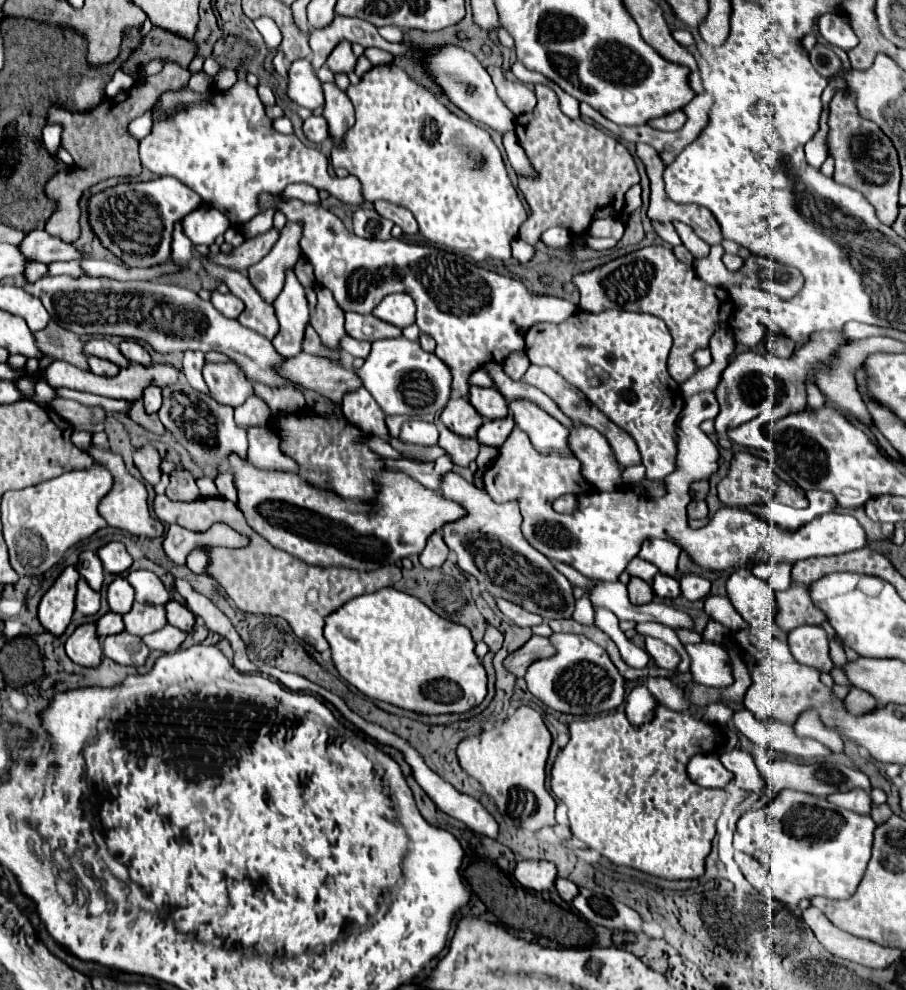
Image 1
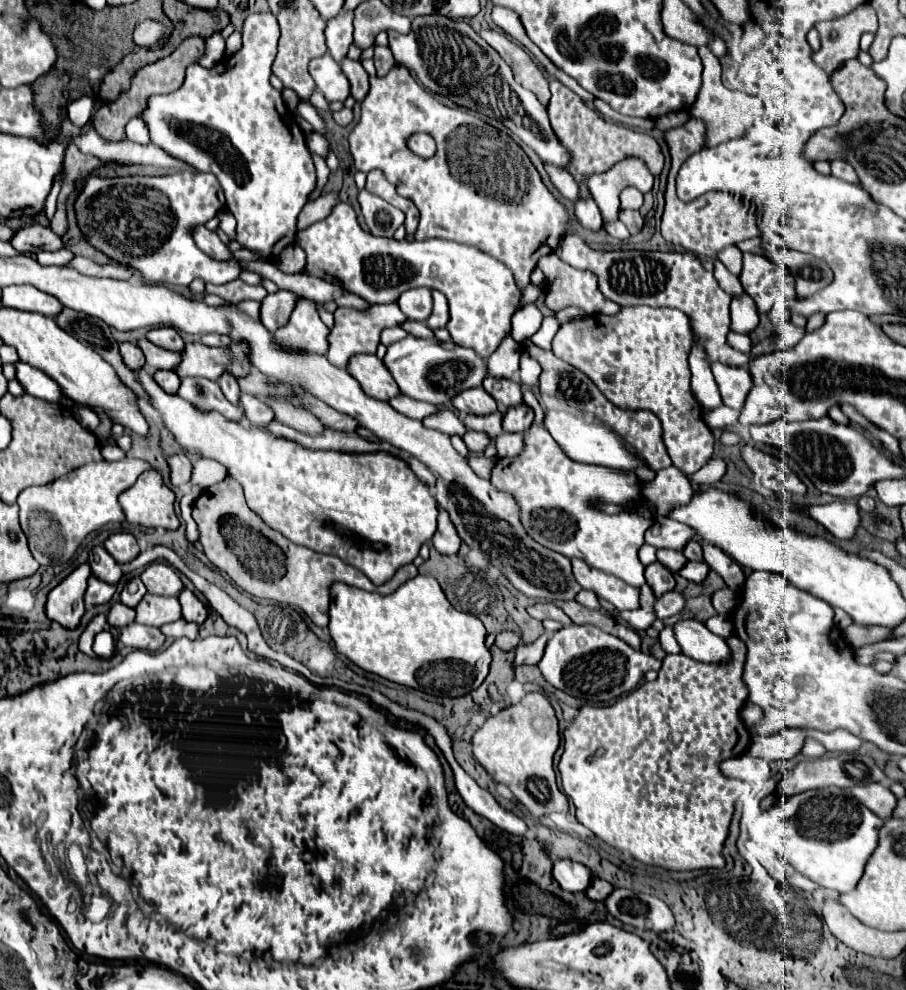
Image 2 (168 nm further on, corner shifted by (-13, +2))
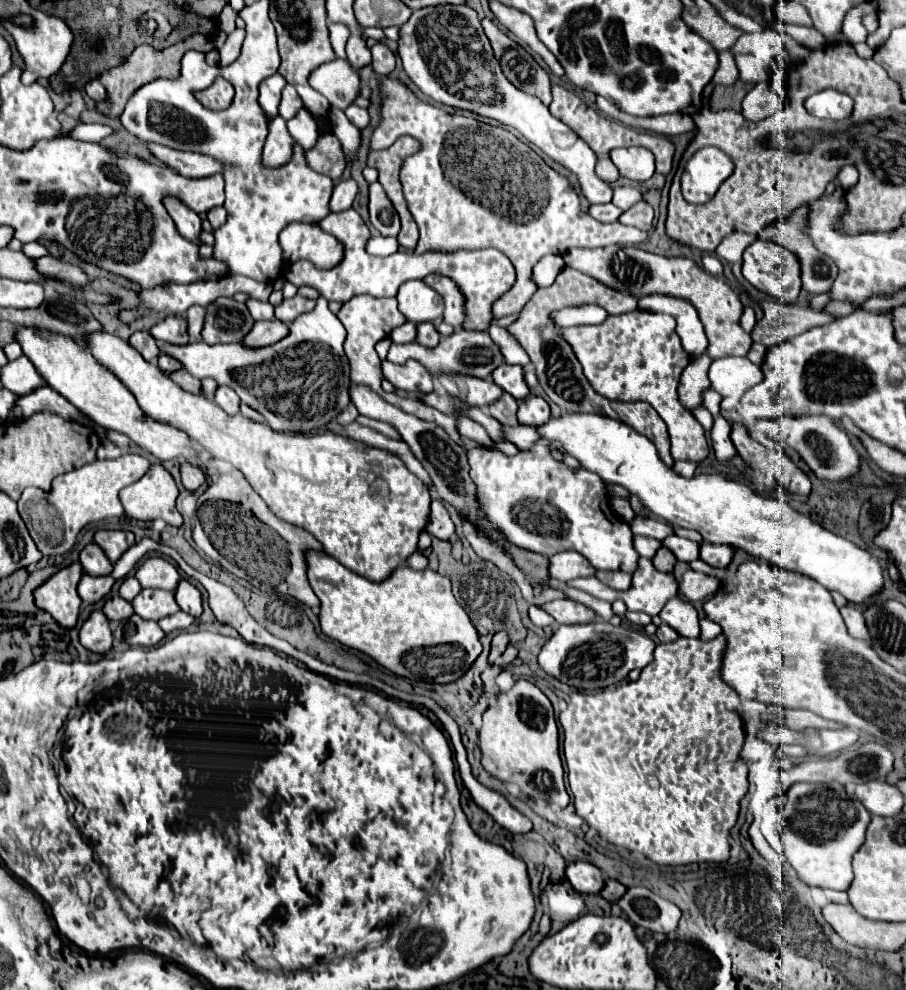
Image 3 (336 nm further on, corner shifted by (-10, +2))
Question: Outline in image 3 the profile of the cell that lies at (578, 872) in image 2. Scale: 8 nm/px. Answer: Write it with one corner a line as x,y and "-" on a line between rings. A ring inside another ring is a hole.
588,862
568,864
566,876
568,876
572,888
582,894
600,894
600,890
604,888
604,876
602,876
600,868
592,866

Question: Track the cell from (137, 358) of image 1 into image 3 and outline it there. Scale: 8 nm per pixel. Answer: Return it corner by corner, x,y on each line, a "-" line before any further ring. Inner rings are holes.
166,316
162,322
158,322
150,334
168,344
188,344
188,332
186,332
186,320
178,316

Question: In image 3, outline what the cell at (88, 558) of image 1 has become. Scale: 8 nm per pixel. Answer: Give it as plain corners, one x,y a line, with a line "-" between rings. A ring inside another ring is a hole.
90,542
84,546
84,550
80,552
80,564
84,568
86,574
92,576
106,576
112,572
112,564
106,558
106,554
102,552
102,548
96,542

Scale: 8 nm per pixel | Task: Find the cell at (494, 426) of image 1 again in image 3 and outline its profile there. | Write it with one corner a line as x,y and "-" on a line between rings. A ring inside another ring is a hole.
528,396
520,400
518,408
518,420
520,424
532,424
532,426
542,426
550,420
550,406
544,398
538,396

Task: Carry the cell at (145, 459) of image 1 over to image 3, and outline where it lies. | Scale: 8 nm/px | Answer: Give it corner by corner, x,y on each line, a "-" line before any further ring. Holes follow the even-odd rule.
184,462
184,464
180,466
180,472
182,472
182,484
184,484
186,490
190,490
190,492
198,490
198,488
206,482
206,474
204,474
204,470
202,470
200,466
194,466
194,464

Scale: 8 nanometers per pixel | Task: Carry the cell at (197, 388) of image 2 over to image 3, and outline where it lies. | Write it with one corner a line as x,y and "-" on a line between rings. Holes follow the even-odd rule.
180,368
180,370
176,370
176,372
170,372
168,376
170,376
182,390
192,392
192,394
200,394
200,380
196,380
188,370

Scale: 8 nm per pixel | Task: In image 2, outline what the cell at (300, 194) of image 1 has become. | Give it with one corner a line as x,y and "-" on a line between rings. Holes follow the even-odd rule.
313,131
307,138
306,144
311,153
326,159
329,150
329,142
322,135

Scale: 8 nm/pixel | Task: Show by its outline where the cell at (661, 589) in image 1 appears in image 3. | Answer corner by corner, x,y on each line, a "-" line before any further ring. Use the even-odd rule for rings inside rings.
704,542
700,550
700,558
714,568
728,568
728,564
732,562
732,556
734,556
734,548
730,544

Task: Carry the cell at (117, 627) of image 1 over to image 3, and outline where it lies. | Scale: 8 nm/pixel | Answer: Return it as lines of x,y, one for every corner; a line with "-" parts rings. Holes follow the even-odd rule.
120,596
108,598
106,604
104,604
104,608
102,608
102,612
106,614
106,618
108,618
110,622
120,622
120,620
124,620
124,618
128,618
128,616
134,614
132,604
130,604
128,600
120,598

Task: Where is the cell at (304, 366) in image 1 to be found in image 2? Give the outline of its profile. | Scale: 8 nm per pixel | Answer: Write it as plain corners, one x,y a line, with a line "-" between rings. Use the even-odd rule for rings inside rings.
351,356
347,362
347,372
359,382
361,390
375,400
389,402
399,394
393,376
387,372
385,364
377,356

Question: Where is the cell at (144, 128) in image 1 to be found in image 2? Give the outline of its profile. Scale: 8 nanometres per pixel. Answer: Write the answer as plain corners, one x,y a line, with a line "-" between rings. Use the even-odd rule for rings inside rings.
133,118
127,124
125,132
127,132
127,138
131,142
139,142
139,144
147,144
149,142
149,130
147,130
147,124
145,124
143,118

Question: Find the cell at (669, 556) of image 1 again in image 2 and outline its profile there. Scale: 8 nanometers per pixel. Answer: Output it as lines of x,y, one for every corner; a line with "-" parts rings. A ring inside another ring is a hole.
657,518
655,524
645,532
645,542
655,548
671,548
681,552
695,530
687,524
675,522
671,518

